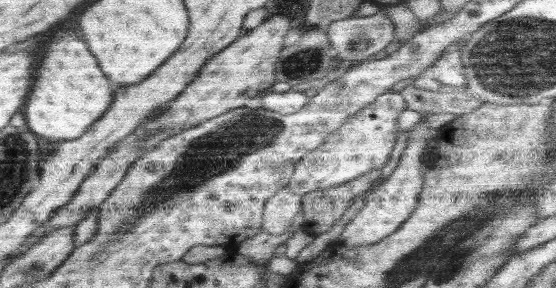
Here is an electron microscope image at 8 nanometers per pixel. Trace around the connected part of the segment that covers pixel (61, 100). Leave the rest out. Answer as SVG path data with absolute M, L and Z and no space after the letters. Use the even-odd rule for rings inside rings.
M57 29L45 41L43 57L37 63L32 85L23 113L27 127L53 141L79 137L107 111L117 91L117 84L109 81L99 69L97 59L87 49L87 43L71 29Z

